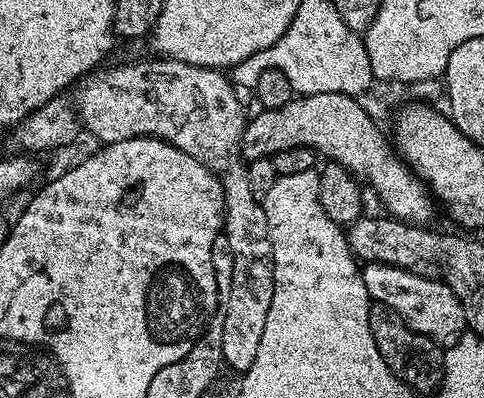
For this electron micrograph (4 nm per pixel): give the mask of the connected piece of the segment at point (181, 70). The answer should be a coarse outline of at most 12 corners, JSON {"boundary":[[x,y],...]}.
{"boundary":[[154,58],[81,81],[103,145],[167,140],[222,181],[232,278],[222,362],[256,362],[270,223],[225,71]]}

